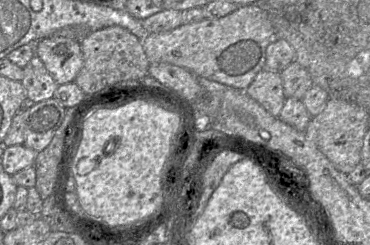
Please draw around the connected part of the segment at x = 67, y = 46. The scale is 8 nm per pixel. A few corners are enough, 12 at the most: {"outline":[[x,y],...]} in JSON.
{"outline":[[49,36],[34,44],[58,85],[83,67],[79,40]]}

